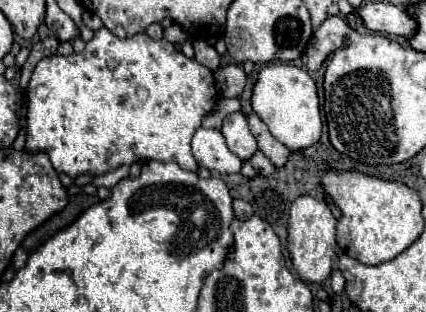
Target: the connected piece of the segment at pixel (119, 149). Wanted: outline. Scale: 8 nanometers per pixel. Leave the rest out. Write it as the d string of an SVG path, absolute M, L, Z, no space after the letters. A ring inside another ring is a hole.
M101 26L87 42L83 52L69 56L43 58L29 82L29 114L25 152L45 152L57 172L75 178L79 174L107 174L123 164L157 160L175 162L185 170L197 172L199 164L191 154L193 132L213 110L217 88L213 72L175 50L165 38L153 40L145 32L119 38Z

